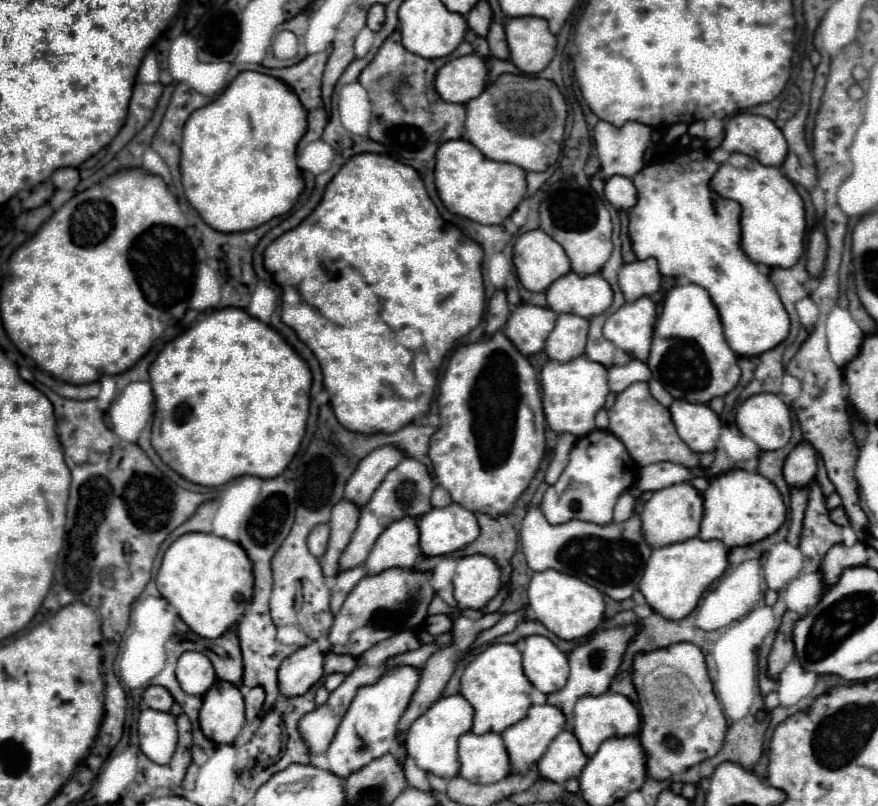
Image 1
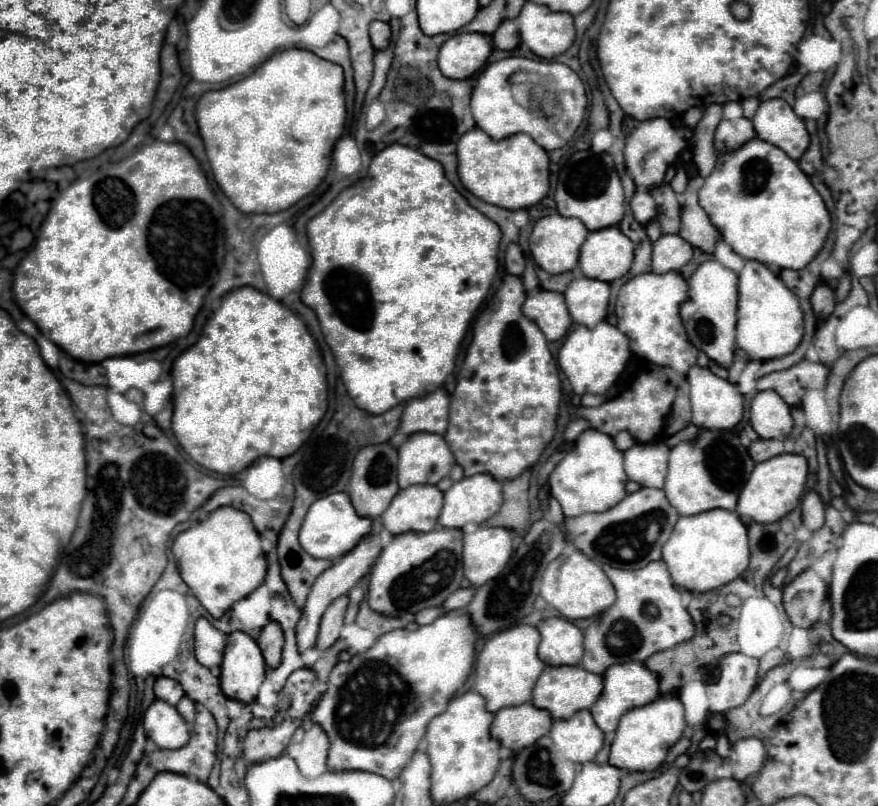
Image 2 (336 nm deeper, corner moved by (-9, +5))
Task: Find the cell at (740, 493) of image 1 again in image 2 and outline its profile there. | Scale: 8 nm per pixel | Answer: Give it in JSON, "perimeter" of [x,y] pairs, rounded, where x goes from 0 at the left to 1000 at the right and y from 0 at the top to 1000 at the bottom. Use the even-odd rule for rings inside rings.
{"perimeter":[[[887,563],[883,568],[876,568],[874,573],[864,573],[860,576],[853,596],[842,610],[837,635],[864,650],[885,648],[910,625],[912,610],[917,605],[917,596],[919,596],[919,571],[910,563]]]}

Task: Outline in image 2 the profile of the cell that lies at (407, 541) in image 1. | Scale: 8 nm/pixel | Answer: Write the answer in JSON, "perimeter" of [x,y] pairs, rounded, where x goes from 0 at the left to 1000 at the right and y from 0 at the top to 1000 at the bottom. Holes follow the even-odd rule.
{"perimeter":[[[466,603],[448,618],[434,640],[434,650],[450,665],[461,660],[491,660],[498,655],[502,628],[505,610],[498,603]]]}

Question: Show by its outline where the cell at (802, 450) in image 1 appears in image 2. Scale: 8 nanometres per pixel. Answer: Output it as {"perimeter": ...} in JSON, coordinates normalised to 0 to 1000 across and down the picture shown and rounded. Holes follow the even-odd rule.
{"perimeter":[[[928,608],[919,610],[912,630],[915,630],[915,653],[919,658],[933,658],[933,653],[937,653],[940,648],[940,623],[935,620],[935,615]]]}

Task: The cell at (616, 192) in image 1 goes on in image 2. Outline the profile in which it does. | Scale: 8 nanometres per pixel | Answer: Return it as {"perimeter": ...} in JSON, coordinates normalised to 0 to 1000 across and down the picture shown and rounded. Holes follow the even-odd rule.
{"perimeter":[[[726,236],[726,238],[721,241],[716,256],[719,256],[719,261],[721,261],[723,273],[726,273],[726,275],[732,275],[732,280],[735,280],[741,270],[746,270],[746,266],[748,266],[748,253],[746,253],[741,238],[737,238],[737,236]]]}

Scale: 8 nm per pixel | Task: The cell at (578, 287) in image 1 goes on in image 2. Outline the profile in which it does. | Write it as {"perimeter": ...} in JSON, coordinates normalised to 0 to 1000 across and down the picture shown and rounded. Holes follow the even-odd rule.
{"perimeter":[[[703,280],[671,288],[659,313],[659,335],[669,345],[698,350],[710,345],[721,325],[721,305]]]}

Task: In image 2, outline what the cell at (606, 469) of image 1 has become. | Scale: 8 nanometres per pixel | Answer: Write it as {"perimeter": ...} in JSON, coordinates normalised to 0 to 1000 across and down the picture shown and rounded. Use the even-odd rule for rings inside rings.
{"perimeter":[[[671,531],[657,546],[655,556],[637,573],[625,593],[628,615],[632,615],[641,630],[644,643],[671,638],[671,635],[689,635],[696,628],[705,625],[712,615],[712,600],[716,598],[710,583],[710,561],[700,556],[696,541]]]}

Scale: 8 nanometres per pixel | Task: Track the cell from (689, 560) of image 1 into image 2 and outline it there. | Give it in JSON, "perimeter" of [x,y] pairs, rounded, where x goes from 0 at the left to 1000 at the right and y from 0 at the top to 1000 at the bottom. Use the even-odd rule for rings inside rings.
{"perimeter":[[[808,633],[792,640],[776,640],[764,667],[755,677],[755,697],[771,727],[785,734],[817,732],[844,715],[853,702],[851,653],[837,635],[830,633]]]}

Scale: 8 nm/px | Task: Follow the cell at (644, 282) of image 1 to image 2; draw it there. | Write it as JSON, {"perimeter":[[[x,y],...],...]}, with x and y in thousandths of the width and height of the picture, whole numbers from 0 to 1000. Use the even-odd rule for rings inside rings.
{"perimeter":[[[771,290],[753,293],[744,303],[744,315],[741,315],[744,333],[741,333],[741,337],[757,340],[764,335],[776,335],[787,323],[787,318],[789,318],[789,308],[776,293],[771,293]]]}

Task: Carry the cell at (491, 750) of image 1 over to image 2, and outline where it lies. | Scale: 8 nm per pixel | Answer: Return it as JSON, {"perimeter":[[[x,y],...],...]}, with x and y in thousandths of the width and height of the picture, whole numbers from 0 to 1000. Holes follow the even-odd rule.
{"perimeter":[[[607,873],[573,878],[564,886],[559,898],[559,913],[571,921],[571,926],[591,933],[607,926],[616,913],[628,906],[628,888]]]}

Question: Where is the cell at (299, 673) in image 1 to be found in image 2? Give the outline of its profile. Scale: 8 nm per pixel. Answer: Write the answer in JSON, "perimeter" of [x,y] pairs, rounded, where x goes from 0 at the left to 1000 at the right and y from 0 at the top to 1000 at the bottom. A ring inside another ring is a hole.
{"perimeter":[[[395,739],[391,742],[384,742],[368,762],[366,767],[366,774],[363,774],[363,787],[361,787],[361,804],[363,806],[372,806],[377,804],[384,792],[386,792],[386,784],[391,779],[391,764],[393,764],[393,754],[395,754],[397,744]]]}

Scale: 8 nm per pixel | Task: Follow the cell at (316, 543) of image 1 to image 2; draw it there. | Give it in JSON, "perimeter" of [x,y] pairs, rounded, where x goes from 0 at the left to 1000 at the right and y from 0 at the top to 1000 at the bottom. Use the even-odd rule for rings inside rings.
{"perimeter":[[[386,610],[386,613],[375,613],[372,618],[363,618],[361,623],[354,625],[354,633],[350,635],[350,643],[345,645],[345,653],[341,660],[341,672],[354,690],[379,695],[391,690],[395,682],[400,682],[404,672],[409,672],[409,667],[420,663],[420,658],[423,658],[423,645],[409,643],[395,613]]]}

